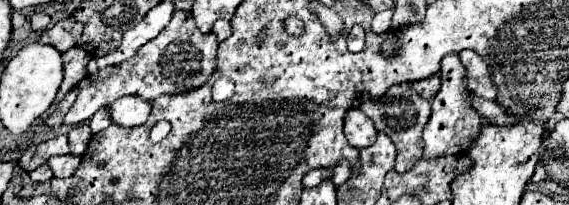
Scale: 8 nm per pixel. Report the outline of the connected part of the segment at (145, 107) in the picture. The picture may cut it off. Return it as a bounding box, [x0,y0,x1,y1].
[109,96,151,126]

